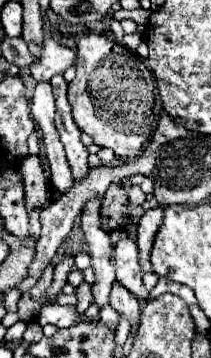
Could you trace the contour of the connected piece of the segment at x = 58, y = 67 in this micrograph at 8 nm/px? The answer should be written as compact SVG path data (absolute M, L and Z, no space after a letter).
M46 37L40 45L40 55L30 65L32 77L36 81L50 81L52 75L64 73L76 61L76 51L64 45L58 45L54 39Z

